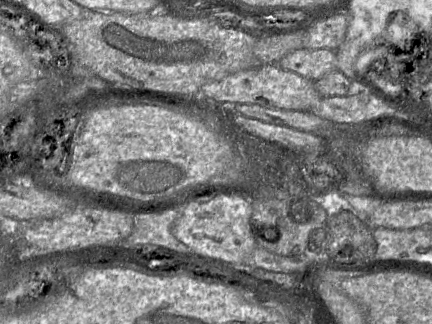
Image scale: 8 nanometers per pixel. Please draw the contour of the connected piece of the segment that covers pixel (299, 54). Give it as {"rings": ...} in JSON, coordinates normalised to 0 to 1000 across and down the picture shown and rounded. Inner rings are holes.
{"rings":[[[692,151],[657,173],[644,201],[720,250],[782,213],[778,160],[764,151]]]}

